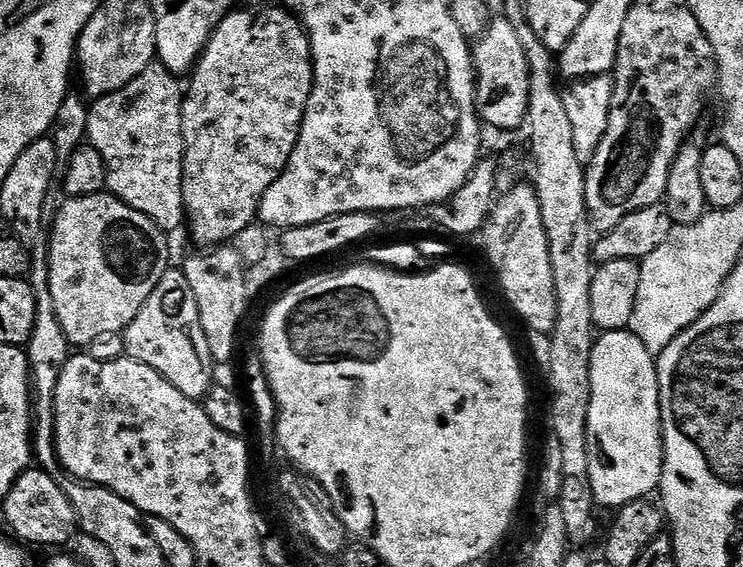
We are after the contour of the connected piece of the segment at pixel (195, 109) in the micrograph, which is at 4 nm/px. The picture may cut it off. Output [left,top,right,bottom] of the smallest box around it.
[182,6,312,250]

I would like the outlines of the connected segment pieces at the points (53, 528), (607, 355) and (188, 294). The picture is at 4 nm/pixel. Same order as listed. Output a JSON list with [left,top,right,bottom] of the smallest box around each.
[[2,466,78,550],[588,330,664,509],[122,270,218,401]]

